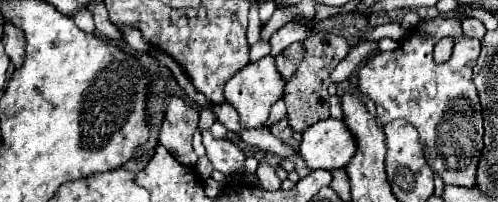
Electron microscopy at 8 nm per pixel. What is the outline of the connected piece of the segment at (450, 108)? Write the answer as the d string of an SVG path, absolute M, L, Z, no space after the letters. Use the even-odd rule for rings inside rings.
M430 18L420 22L416 28L408 32L406 38L398 42L398 48L392 52L380 52L374 60L370 60L366 66L360 68L358 78L360 78L360 92L366 94L368 98L374 100L378 108L378 120L382 124L392 122L394 118L404 118L410 122L418 134L420 134L420 144L424 148L426 162L430 168L440 174L444 184L456 184L456 186L474 186L476 184L476 168L482 152L482 106L478 100L476 86L472 82L472 68L480 56L480 40L476 38L466 38L460 26L460 20L456 18ZM442 38L454 38L454 48L452 56L444 64L436 64L432 58L432 50L438 40Z

